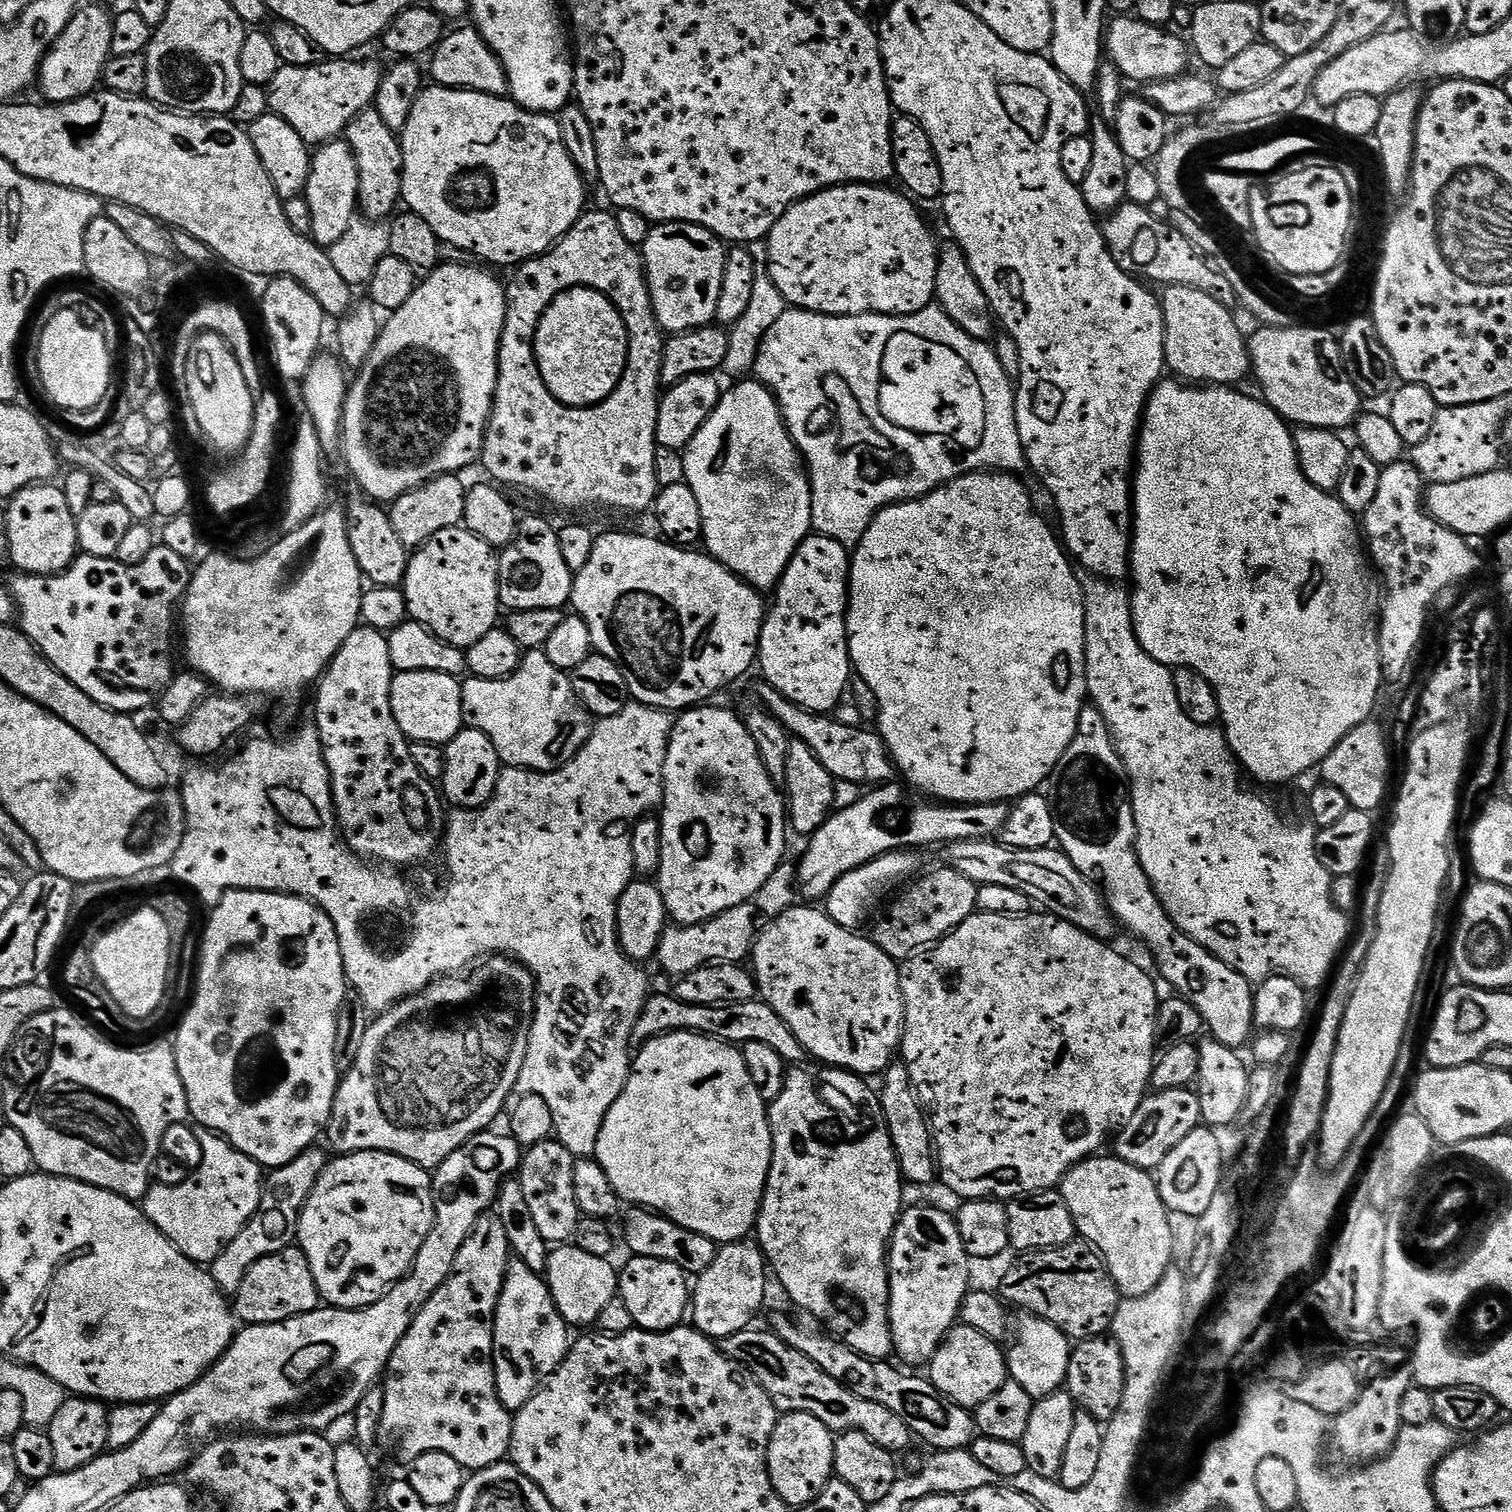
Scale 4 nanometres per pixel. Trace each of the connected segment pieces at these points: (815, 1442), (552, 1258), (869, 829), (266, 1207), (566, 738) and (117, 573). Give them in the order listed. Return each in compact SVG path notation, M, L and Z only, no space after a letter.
M785 1412L777 1419L768 1447L768 1473L774 1490L788 1503L789 1509L803 1510L834 1476L836 1436L814 1414Z
M556 1250L548 1257L546 1279L548 1289L552 1291L554 1302L562 1314L564 1321L570 1326L576 1324L595 1325L598 1314L617 1293L617 1281L614 1279L611 1263L599 1260L579 1250Z
M889 782L883 786L873 787L865 796L857 798L853 804L845 808L837 807L826 823L821 826L813 836L807 837L808 849L798 863L798 892L805 896L805 901L820 902L827 897L828 892L846 874L855 868L861 868L871 860L877 860L887 852L901 850L921 850L931 844L953 844L959 840L990 840L999 837L1000 831L1006 826L1006 818L1010 818L1012 804L999 800L985 804L946 804L943 802L924 802L928 804L915 804L912 800L904 800L905 789L899 783Z
M316 1146L310 1147L298 1154L294 1162L281 1168L273 1168L267 1173L262 1184L258 1210L250 1217L248 1225L240 1231L238 1238L224 1247L210 1265L216 1287L225 1297L235 1297L238 1286L242 1286L242 1278L246 1278L246 1270L250 1270L254 1262L281 1252L284 1248L293 1247L300 1226L300 1212L310 1198L318 1178L330 1163L329 1157L324 1157L318 1149Z
M542 650L527 651L514 674L497 680L472 676L460 685L462 690L462 714L467 727L478 730L494 742L494 750L500 755L501 765L509 768L526 768L529 772L557 772L569 764L592 737L593 717L580 705L574 694L569 673L562 671Z
M157 546L150 550L150 555L146 557L146 562L138 566L126 566L116 559L107 560L97 556L77 555L72 561L72 565L65 572L55 572L52 576L30 576L27 574L13 575L13 580L6 584L13 600L16 601L16 611L18 613L18 627L20 631L28 635L29 640L36 645L41 654L60 671L63 676L70 678L82 694L90 694L94 702L106 706L115 712L127 712L137 714L143 708L148 708L157 703L164 691L170 687L174 679L172 672L172 627L178 624L178 609L181 607L184 595L188 592L188 582L190 579L190 564L185 557L174 554L174 550L163 546Z

